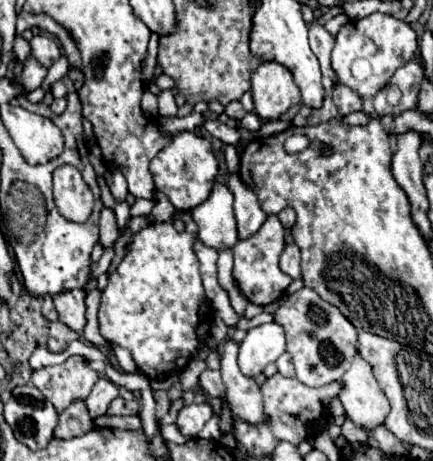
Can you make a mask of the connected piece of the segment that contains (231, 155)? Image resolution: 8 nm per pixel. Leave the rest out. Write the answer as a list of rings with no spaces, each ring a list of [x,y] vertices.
[[[227,145],[224,151],[226,165],[228,167],[228,171],[232,174],[237,174],[239,171],[239,162],[240,157],[237,152],[237,149],[233,145]]]

